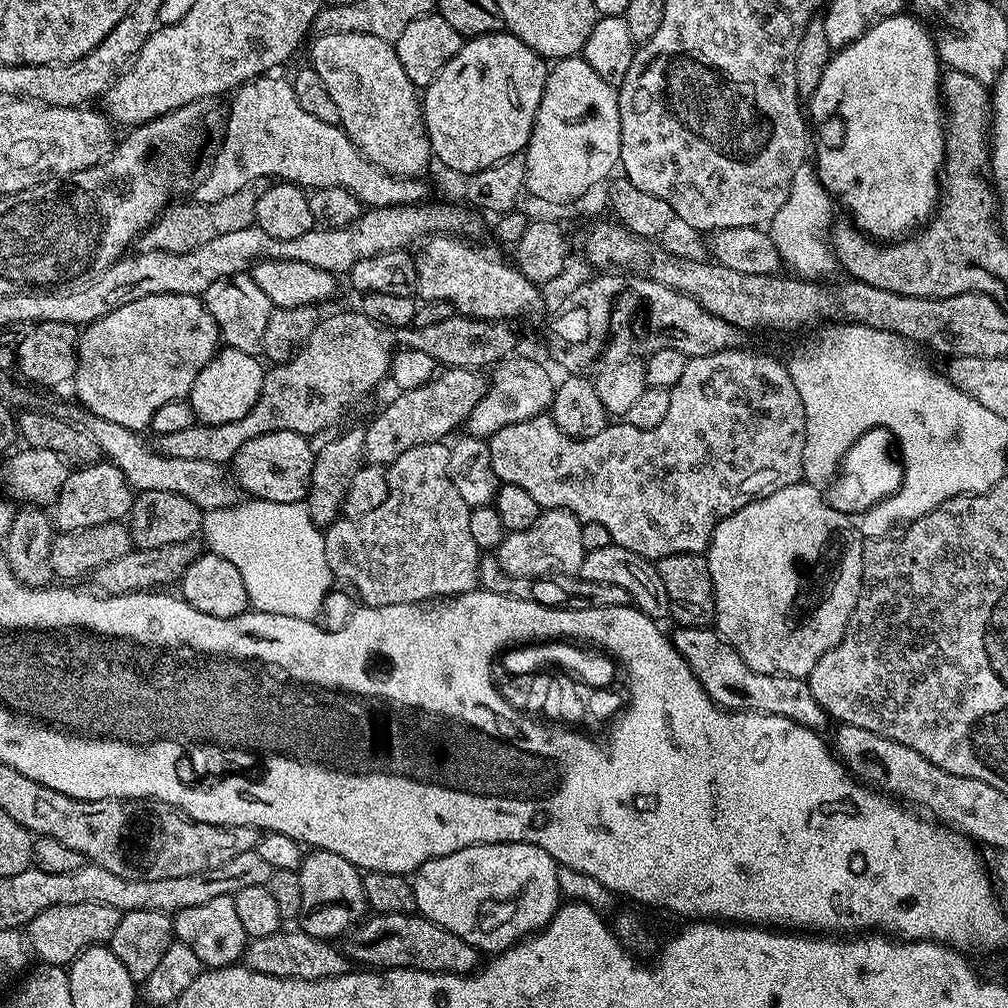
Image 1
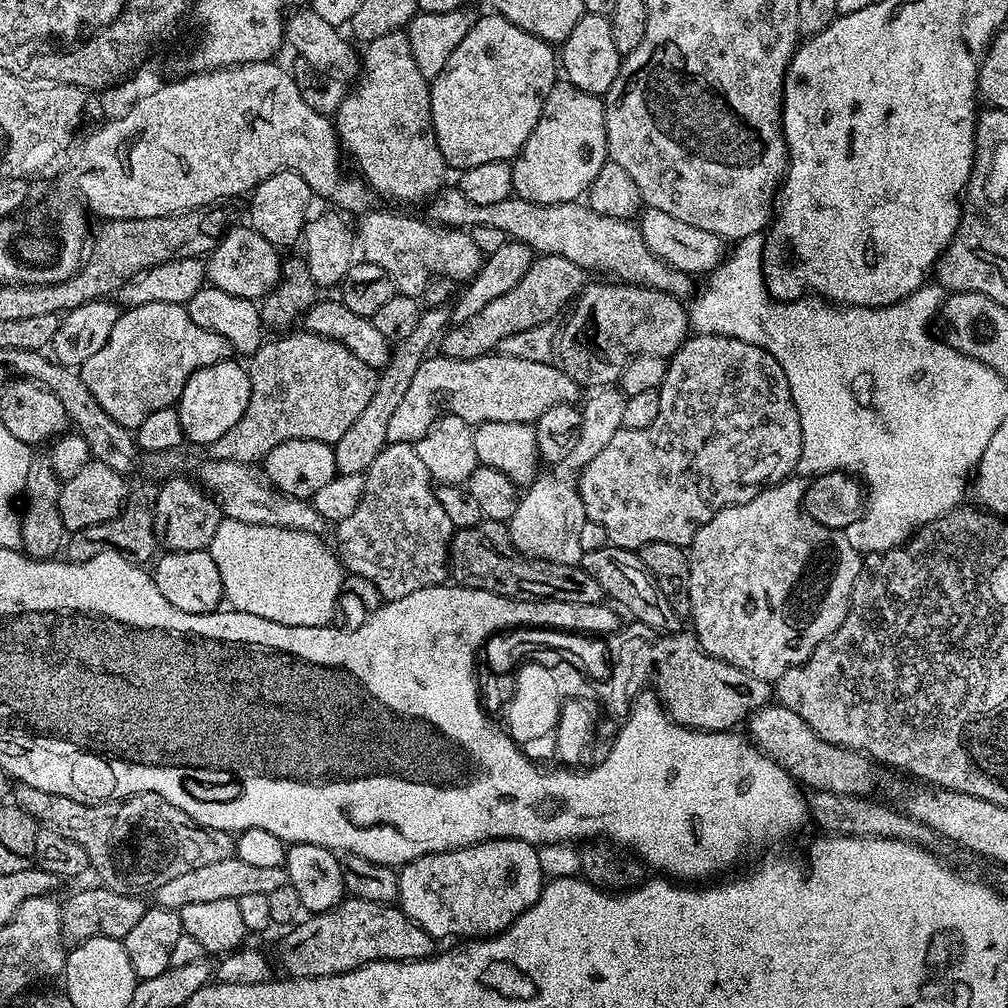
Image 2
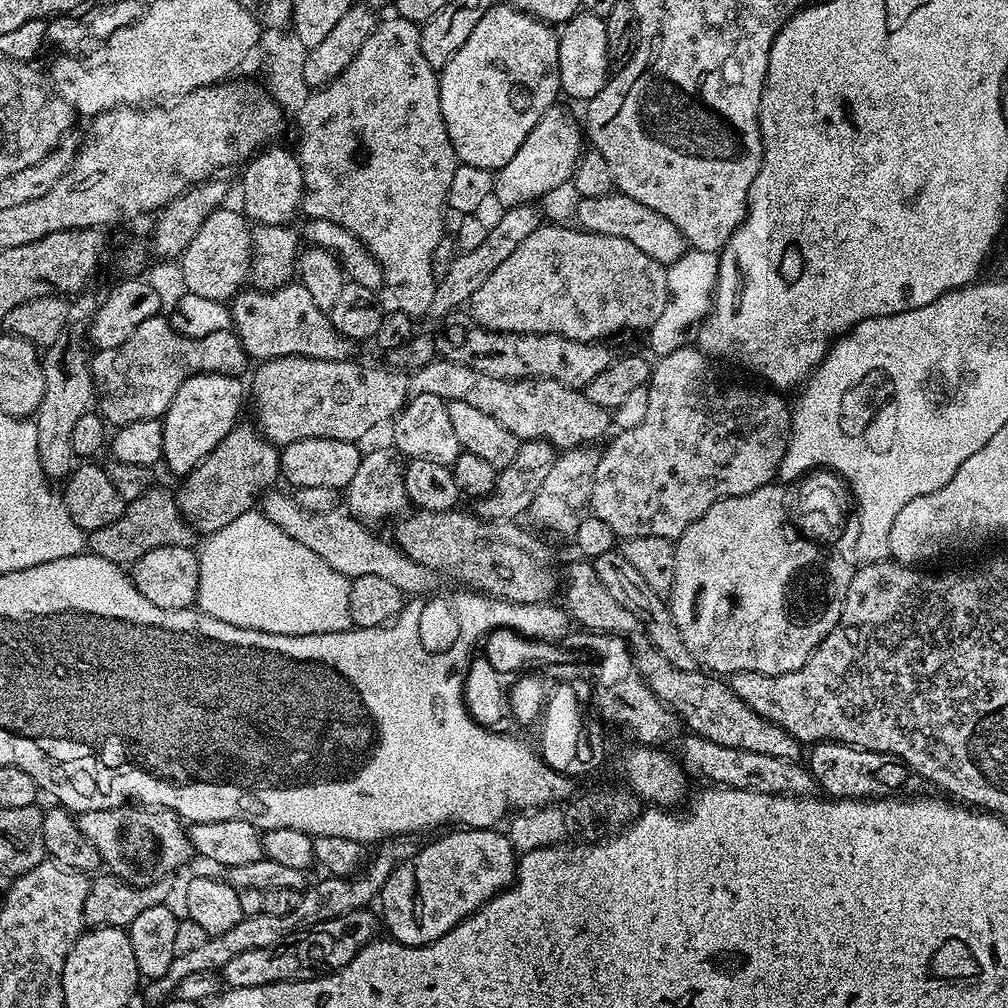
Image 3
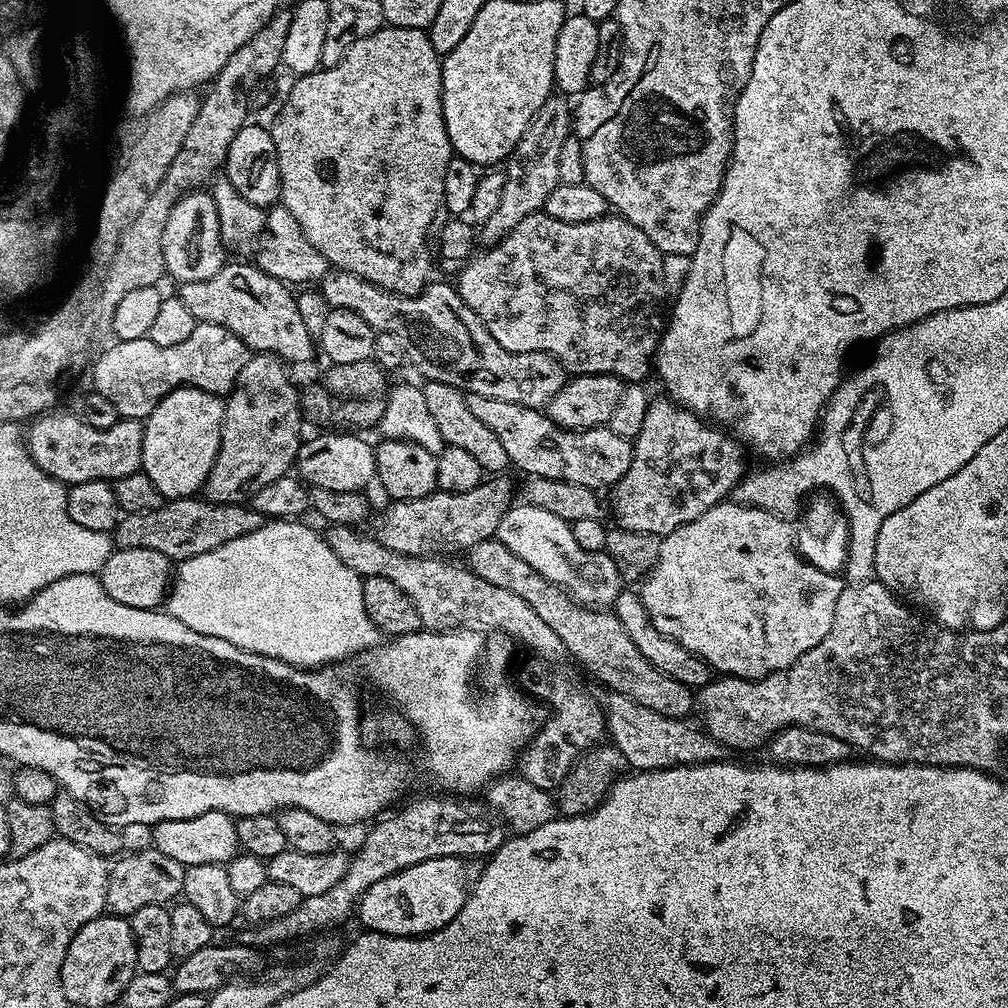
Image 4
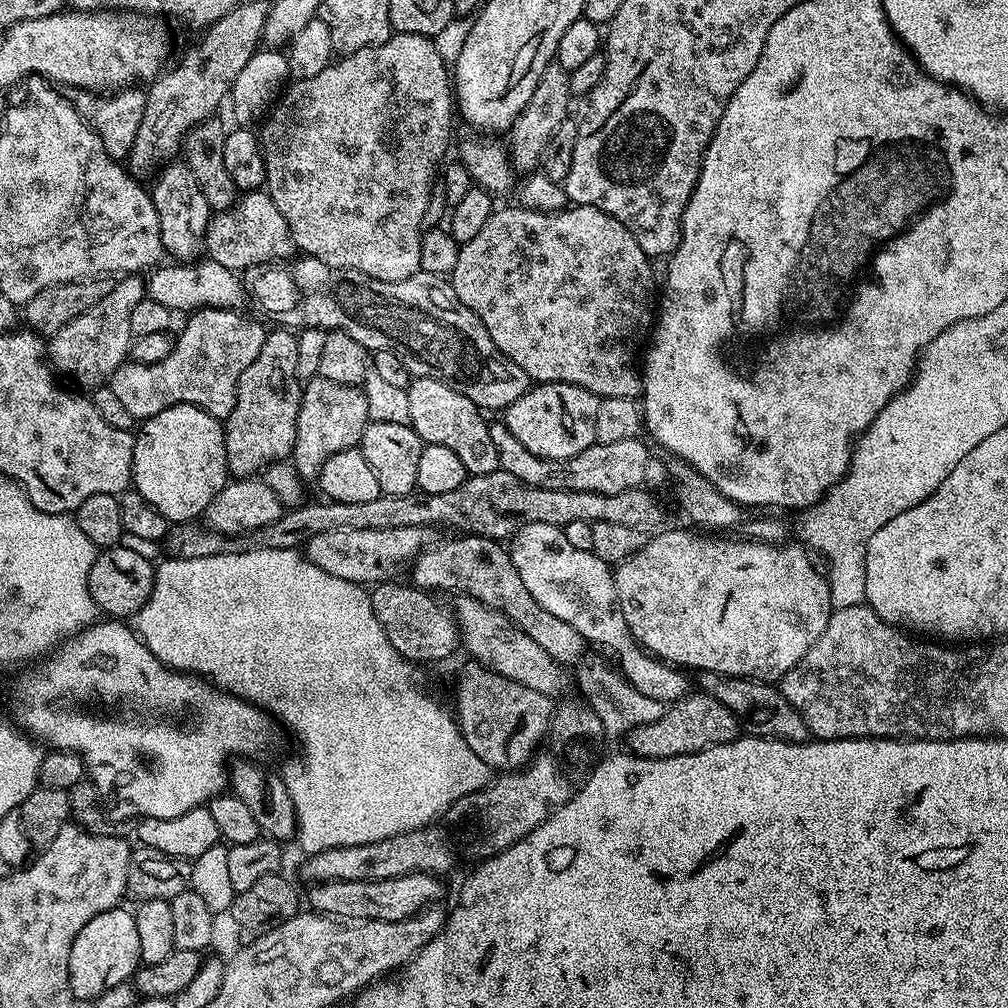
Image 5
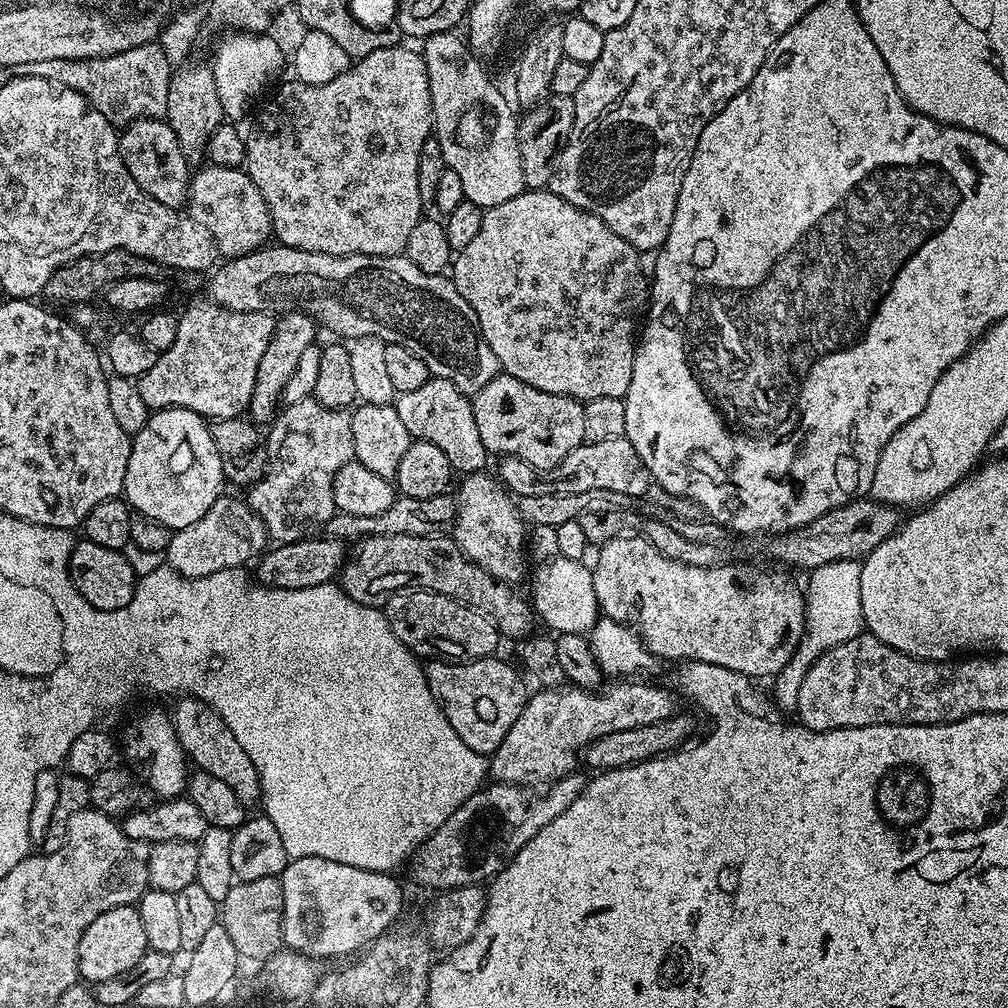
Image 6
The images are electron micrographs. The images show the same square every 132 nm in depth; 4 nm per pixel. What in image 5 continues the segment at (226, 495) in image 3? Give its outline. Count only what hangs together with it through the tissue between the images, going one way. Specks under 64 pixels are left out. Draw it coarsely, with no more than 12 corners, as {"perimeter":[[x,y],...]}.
{"perimeter":[[276,326],[224,424],[228,471],[294,450],[297,333]]}

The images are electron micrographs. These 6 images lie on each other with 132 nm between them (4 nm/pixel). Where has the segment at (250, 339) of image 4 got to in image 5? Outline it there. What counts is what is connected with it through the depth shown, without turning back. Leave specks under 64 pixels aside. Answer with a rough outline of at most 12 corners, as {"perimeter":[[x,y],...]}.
{"perimeter":[[207,258],[168,262],[146,296],[173,314],[240,310],[241,277]]}

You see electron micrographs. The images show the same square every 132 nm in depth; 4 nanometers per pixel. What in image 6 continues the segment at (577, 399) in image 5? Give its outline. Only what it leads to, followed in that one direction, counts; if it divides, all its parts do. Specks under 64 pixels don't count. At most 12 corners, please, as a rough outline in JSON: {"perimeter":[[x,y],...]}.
{"perimeter":[[495,376],[471,397],[489,454],[557,466],[584,404]]}

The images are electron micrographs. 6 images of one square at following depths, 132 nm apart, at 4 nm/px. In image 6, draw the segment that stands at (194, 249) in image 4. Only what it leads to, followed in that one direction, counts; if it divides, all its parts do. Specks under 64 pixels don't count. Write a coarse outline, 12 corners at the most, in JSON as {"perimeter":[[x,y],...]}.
{"perimeter":[[167,119],[119,133],[130,178],[162,206],[188,202],[190,165]]}

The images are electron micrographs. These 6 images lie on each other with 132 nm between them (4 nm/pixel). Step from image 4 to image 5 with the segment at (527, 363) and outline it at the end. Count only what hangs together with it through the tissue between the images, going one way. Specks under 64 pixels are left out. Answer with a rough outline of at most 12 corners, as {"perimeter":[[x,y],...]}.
{"perimeter":[[245,268],[277,325],[393,348],[481,410],[530,381],[445,277]]}

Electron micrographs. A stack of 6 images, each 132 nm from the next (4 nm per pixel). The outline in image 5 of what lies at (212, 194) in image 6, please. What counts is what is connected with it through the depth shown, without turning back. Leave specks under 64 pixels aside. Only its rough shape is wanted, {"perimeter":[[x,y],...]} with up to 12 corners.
{"perimeter":[[267,191],[213,215],[207,259],[240,274],[294,245]]}

